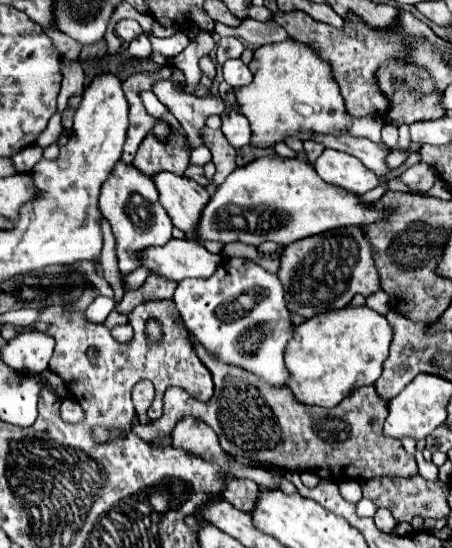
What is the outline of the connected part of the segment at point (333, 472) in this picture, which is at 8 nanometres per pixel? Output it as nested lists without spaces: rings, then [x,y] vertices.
[[[188,332],[192,346],[204,366],[208,366],[214,380],[214,396],[208,402],[196,402],[180,388],[170,388],[164,394],[164,418],[148,426],[134,424],[132,432],[150,442],[156,434],[168,434],[180,418],[194,416],[206,422],[220,438],[224,452],[236,458],[252,458],[274,464],[292,472],[314,472],[332,482],[368,480],[384,474],[408,478],[418,472],[416,460],[408,454],[400,440],[384,436],[382,424],[388,416],[388,402],[384,402],[374,386],[354,390],[340,406],[324,410],[318,406],[304,406],[292,398],[288,386],[272,386],[248,370],[220,362]]]

